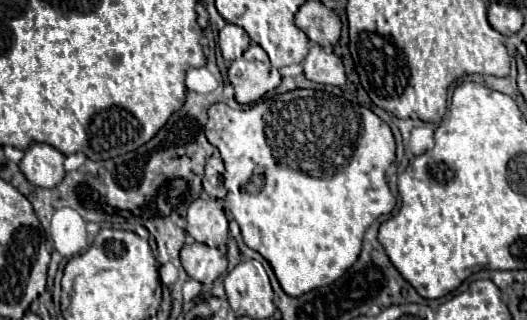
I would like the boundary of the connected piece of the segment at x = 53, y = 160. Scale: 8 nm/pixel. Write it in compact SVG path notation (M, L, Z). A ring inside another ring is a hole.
M33 144L31 148L25 150L25 158L19 162L19 168L31 184L43 186L43 188L53 188L65 176L63 160L65 160L65 156L59 150L55 150L53 146Z

